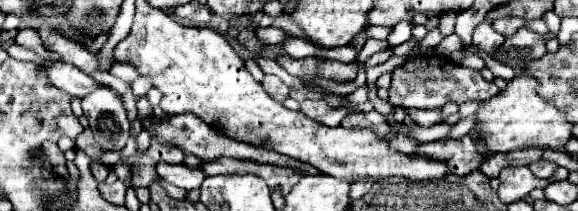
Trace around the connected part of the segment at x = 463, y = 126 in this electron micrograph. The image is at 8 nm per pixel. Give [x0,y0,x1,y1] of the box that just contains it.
[445,116,475,139]

